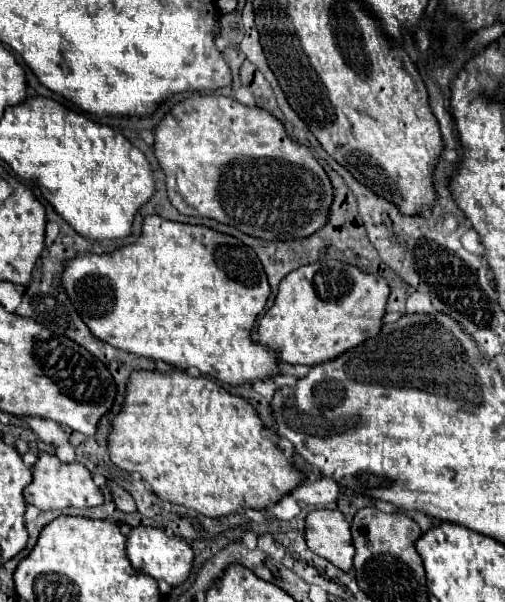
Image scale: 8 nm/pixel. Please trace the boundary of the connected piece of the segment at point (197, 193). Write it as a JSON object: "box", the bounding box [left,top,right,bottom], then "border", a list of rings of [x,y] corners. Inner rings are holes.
{"box":[153,95,333,239],"border":[[[193,95],[175,103],[153,133],[153,153],[167,175],[167,197],[179,213],[215,219],[259,239],[307,237],[327,221],[327,209],[333,197],[329,177],[307,147],[287,137],[273,113],[241,105],[231,97]]]}

